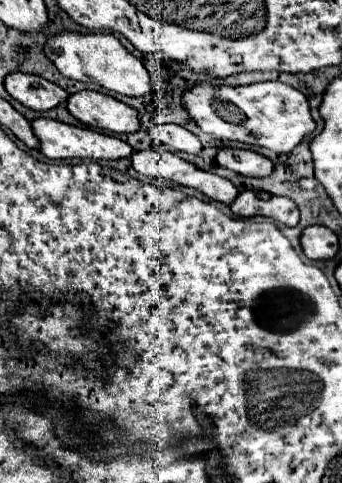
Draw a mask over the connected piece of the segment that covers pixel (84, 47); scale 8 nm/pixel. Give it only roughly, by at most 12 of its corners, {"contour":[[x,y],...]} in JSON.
{"contour":[[62,31],[44,53],[68,79],[140,97],[142,61],[112,33]]}

